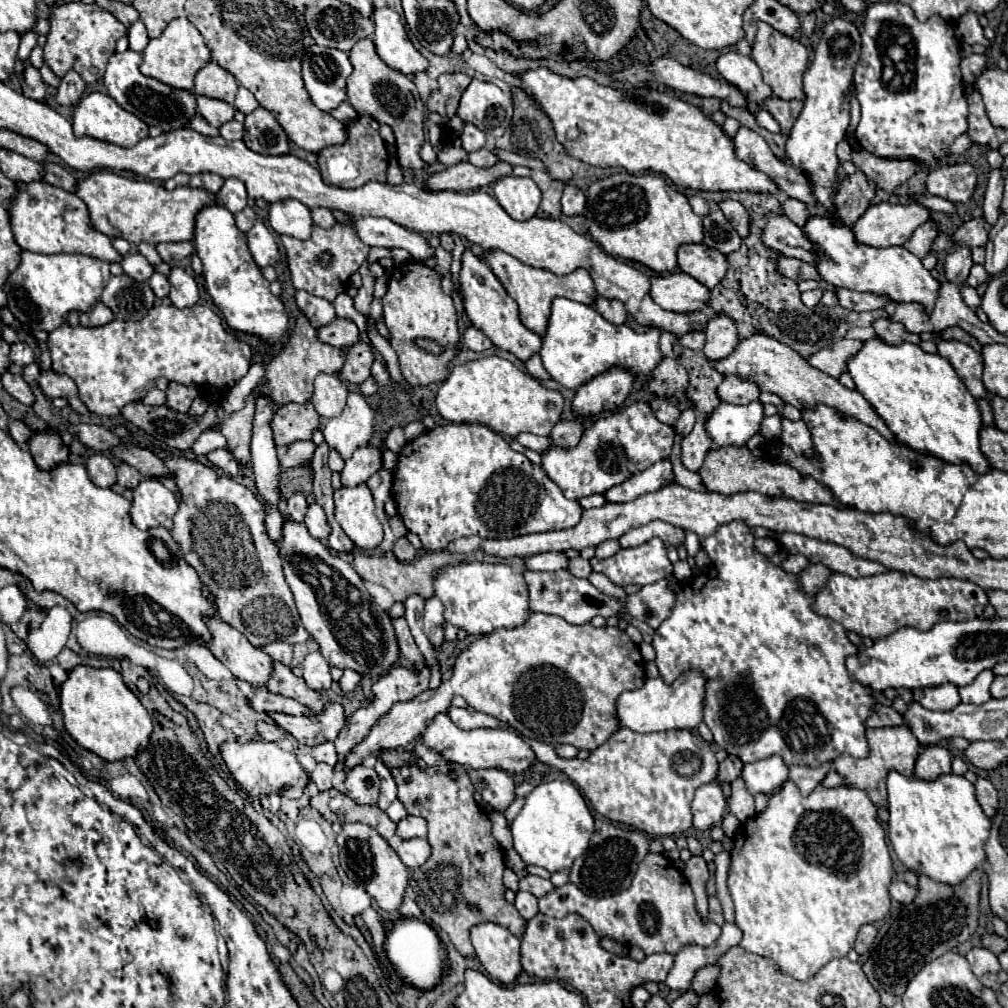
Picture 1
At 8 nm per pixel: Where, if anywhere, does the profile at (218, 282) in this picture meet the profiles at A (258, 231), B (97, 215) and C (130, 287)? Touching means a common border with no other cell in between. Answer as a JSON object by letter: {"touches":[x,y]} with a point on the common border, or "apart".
{"A":{"touches":[250,251]},"B":{"touches":[197,214]},"C":"apart"}

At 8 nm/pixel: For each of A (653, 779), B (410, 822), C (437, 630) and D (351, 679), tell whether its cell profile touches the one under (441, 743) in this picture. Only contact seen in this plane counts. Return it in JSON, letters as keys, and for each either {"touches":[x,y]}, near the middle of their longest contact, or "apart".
{"A":{"touches":[531,747]},"B":"apart","C":"apart","D":"apart"}

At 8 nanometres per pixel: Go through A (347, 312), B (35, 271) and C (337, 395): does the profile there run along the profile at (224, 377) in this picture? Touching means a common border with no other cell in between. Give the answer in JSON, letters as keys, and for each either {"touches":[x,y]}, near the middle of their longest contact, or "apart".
{"A":"apart","B":{"touches":[57,327]},"C":"apart"}

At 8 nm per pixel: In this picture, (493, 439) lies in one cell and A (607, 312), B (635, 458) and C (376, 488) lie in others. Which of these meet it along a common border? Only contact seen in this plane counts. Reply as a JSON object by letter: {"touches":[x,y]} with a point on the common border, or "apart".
{"A":"apart","B":{"touches":[557,485]},"C":{"touches":[391,483]}}

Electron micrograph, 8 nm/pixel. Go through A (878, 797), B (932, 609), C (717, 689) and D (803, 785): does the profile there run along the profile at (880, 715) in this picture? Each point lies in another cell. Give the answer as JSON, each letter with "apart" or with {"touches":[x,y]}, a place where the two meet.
{"A":{"touches":[886,726]},"B":"apart","C":{"touches":[871,716]},"D":"apart"}

